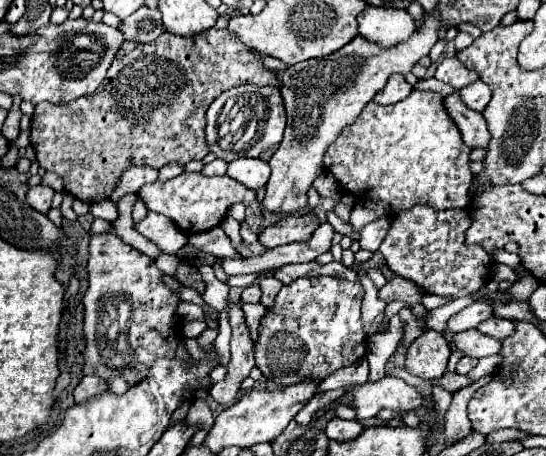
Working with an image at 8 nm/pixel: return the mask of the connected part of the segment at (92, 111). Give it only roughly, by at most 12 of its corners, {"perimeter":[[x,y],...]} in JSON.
{"perimeter":[[228,29],[124,41],[96,93],[36,105],[36,161],[84,203],[204,159],[206,109],[274,87]]}

